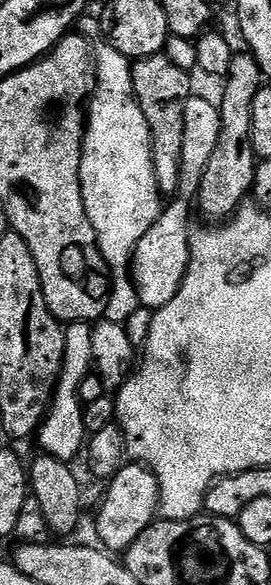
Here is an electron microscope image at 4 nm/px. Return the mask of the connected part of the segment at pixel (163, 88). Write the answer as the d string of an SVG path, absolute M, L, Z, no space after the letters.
M162 52L155 56L136 59L132 68L133 91L147 120L147 128L151 132L157 187L162 195L173 196L180 180L184 104L191 95L191 89L188 72L179 63L172 62L167 55L168 53Z

